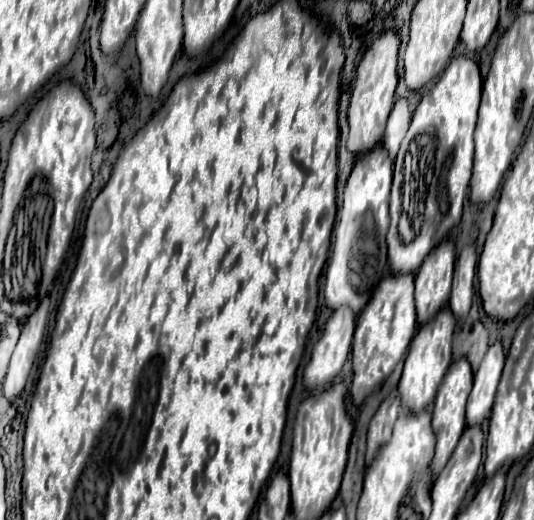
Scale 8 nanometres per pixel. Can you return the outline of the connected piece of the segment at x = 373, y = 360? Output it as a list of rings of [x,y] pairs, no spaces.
[[[396,273],[386,275],[380,285],[376,287],[376,293],[372,293],[372,301],[364,307],[364,313],[358,315],[354,341],[352,341],[352,365],[354,365],[354,381],[352,381],[352,399],[354,403],[362,403],[364,397],[374,389],[380,387],[382,381],[392,373],[400,357],[406,353],[410,339],[416,329],[416,309],[414,309],[414,275],[412,273]]]

